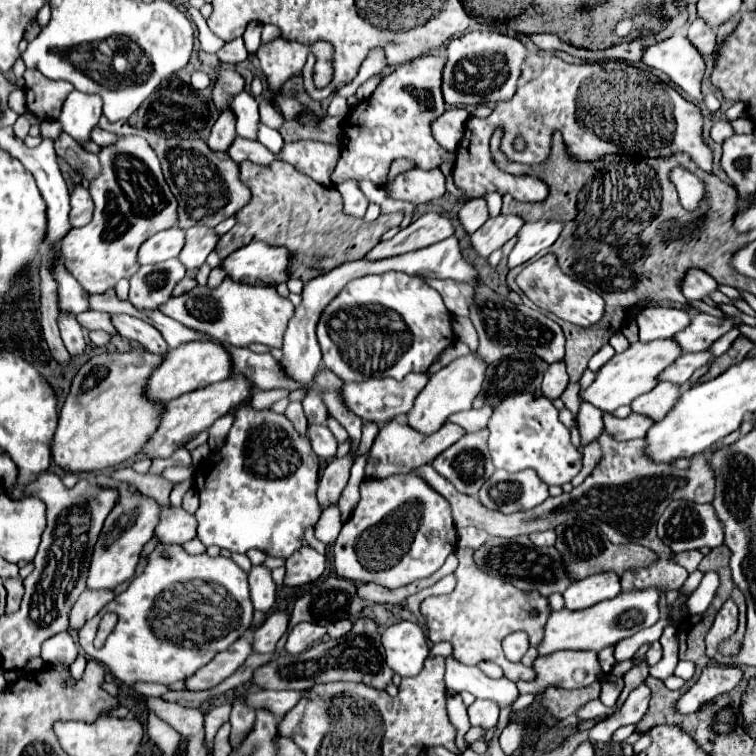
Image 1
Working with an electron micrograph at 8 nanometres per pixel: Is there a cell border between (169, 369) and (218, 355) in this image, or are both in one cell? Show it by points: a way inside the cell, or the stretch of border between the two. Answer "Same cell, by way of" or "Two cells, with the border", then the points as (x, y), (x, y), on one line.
Same cell, by way of (196, 351)

